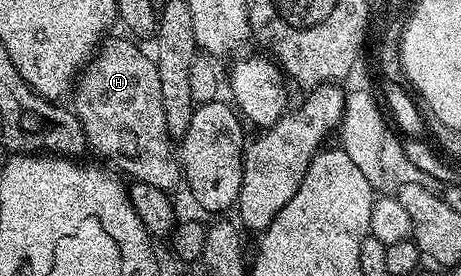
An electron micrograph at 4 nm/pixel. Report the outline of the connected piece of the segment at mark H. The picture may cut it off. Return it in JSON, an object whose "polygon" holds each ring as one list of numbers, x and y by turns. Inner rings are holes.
{"polygon":[[105,39,94,53,94,59,83,69,82,75,74,85,76,117,84,127,84,137,88,140,91,151,105,156,113,169,119,170,125,177,133,176,133,181,149,184,166,193,182,180,182,165,174,147,173,137,168,135,166,110,162,110,162,82,158,82,158,70,155,59,148,56,131,39]]}

